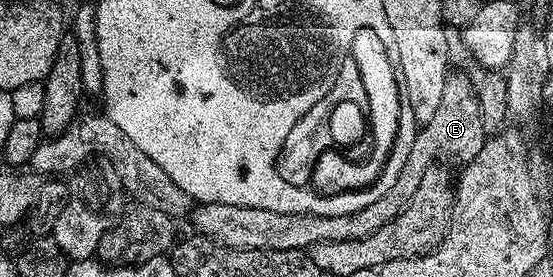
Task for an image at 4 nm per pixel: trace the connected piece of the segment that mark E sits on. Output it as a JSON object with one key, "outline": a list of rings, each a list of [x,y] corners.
{"outline":[[[451,70],[446,73],[444,82],[444,94],[440,98],[440,106],[436,114],[432,114],[429,122],[418,128],[416,142],[412,142],[412,151],[408,153],[408,159],[400,178],[396,178],[396,186],[388,189],[388,194],[380,194],[372,206],[364,206],[364,210],[356,210],[356,214],[332,214],[321,216],[320,214],[276,214],[276,210],[256,210],[256,206],[230,206],[224,202],[215,204],[198,204],[193,209],[193,231],[197,235],[205,236],[206,239],[216,242],[220,246],[228,246],[232,250],[309,250],[316,242],[348,242],[368,238],[380,226],[388,226],[408,206],[412,194],[416,194],[416,186],[420,186],[420,178],[424,178],[424,170],[435,167],[439,162],[446,160],[459,160],[459,165],[469,164],[476,154],[486,144],[488,139],[488,125],[483,120],[478,109],[478,94],[473,79],[469,80],[462,72]]]}

